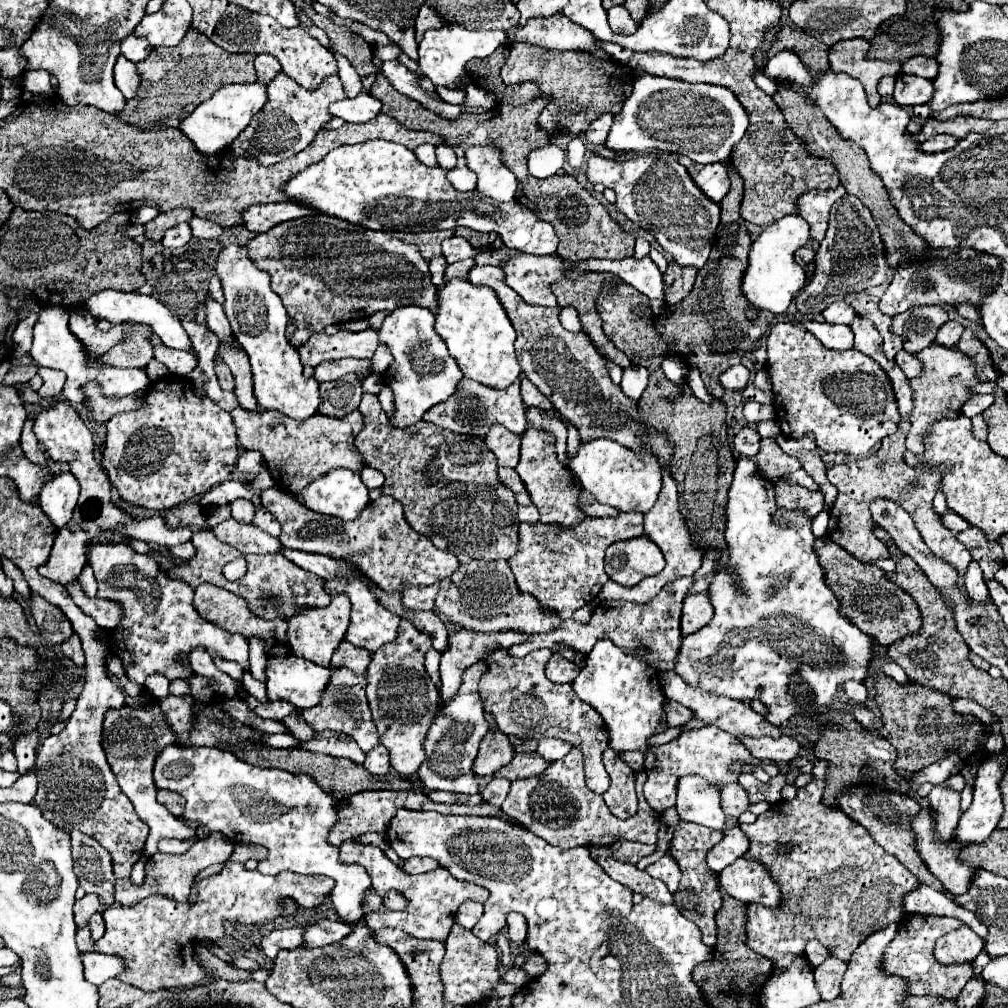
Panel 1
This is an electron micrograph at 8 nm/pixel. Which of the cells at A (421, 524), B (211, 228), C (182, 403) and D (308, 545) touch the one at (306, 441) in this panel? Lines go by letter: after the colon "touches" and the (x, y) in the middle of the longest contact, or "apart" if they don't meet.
A: touches (357, 435)
B: apart
C: touches (235, 428)
D: touches (284, 491)

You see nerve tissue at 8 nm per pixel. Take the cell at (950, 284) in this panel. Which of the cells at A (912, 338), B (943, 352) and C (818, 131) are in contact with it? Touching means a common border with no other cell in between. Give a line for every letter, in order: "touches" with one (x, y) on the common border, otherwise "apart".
A: touches (916, 306)
B: apart
C: touches (912, 258)

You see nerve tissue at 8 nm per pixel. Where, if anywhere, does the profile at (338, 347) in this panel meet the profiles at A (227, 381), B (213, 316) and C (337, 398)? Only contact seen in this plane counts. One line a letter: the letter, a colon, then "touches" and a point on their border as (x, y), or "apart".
A: apart
B: apart
C: apart

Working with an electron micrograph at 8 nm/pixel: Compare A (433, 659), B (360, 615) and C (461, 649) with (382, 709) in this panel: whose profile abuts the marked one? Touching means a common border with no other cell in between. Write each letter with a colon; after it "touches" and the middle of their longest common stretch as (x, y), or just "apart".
A: touches (427, 671)
B: touches (390, 641)
C: touches (439, 695)

